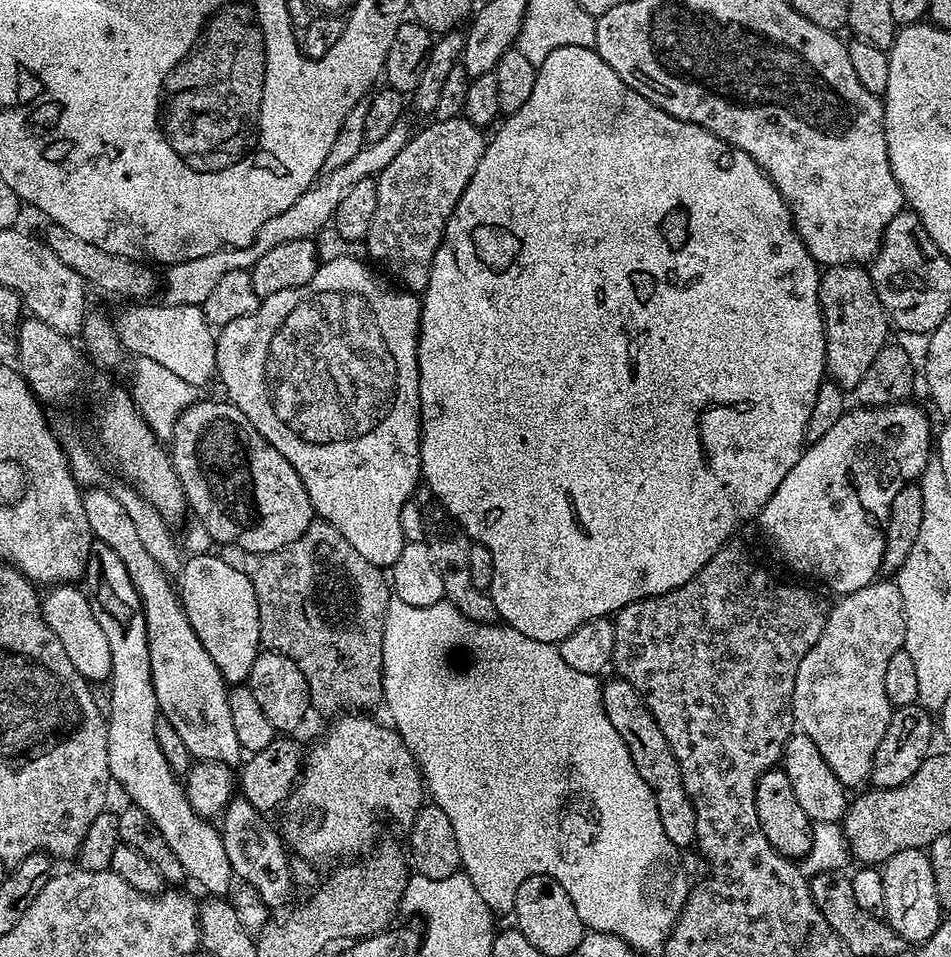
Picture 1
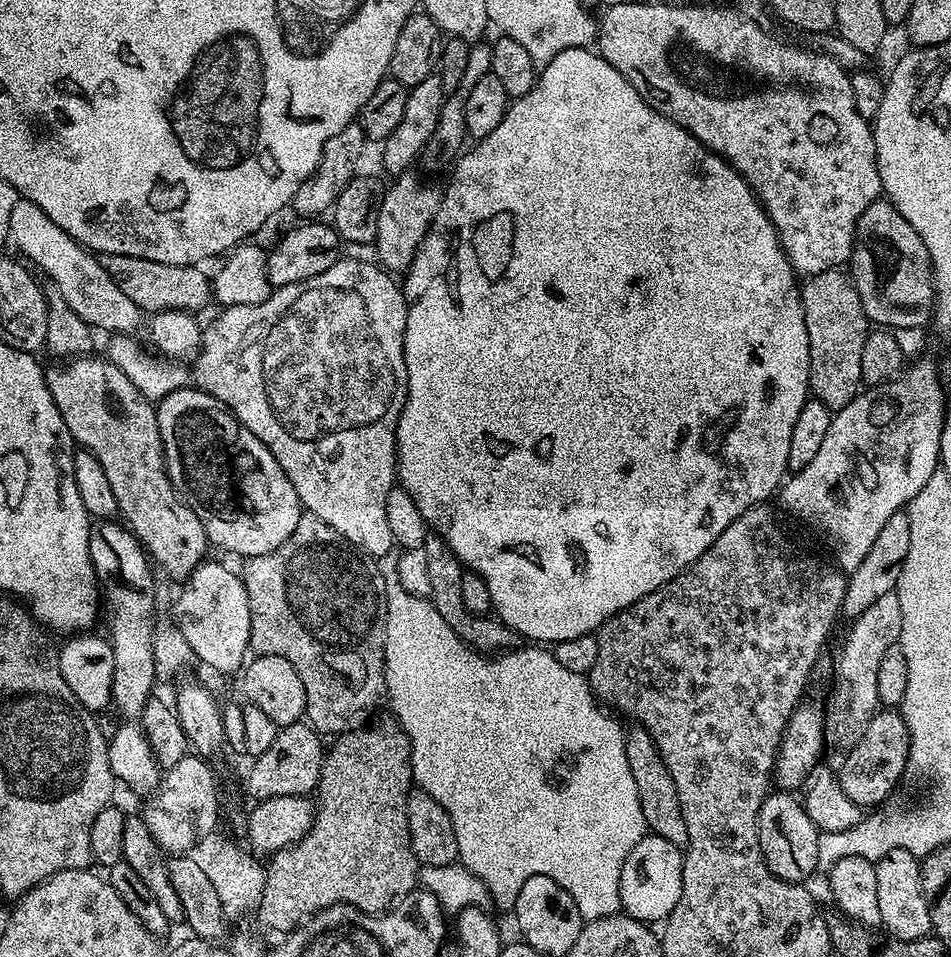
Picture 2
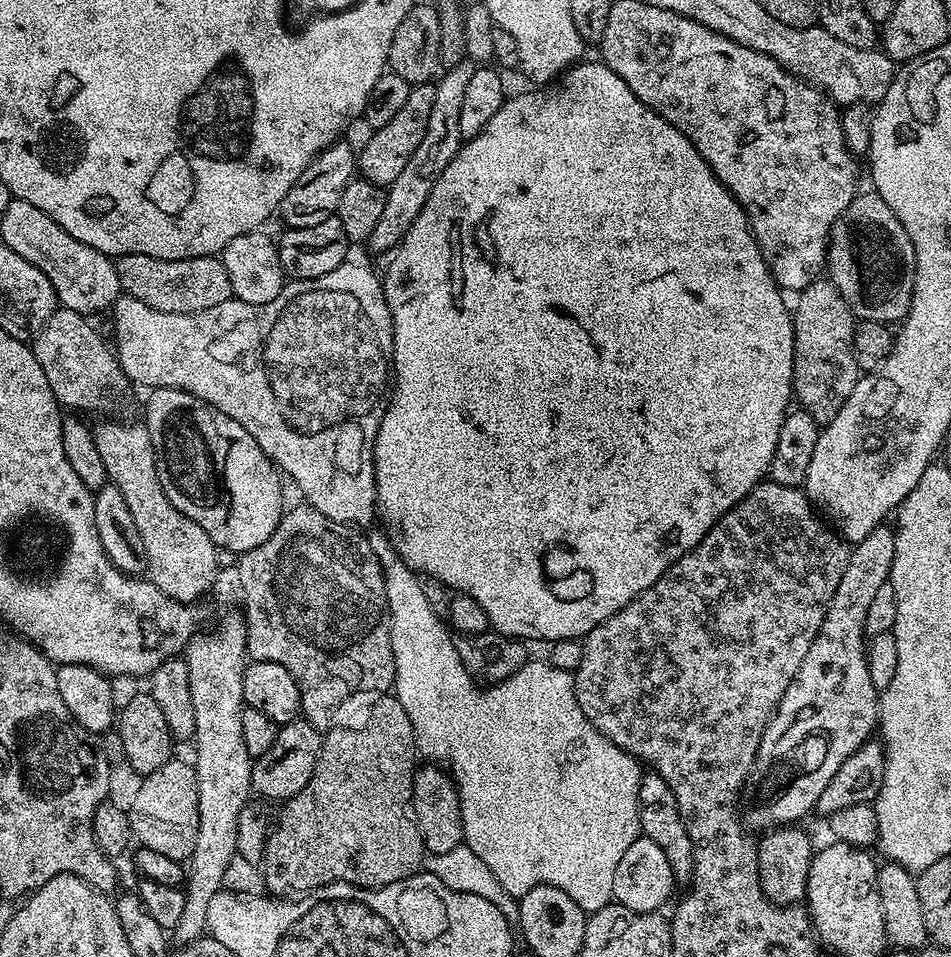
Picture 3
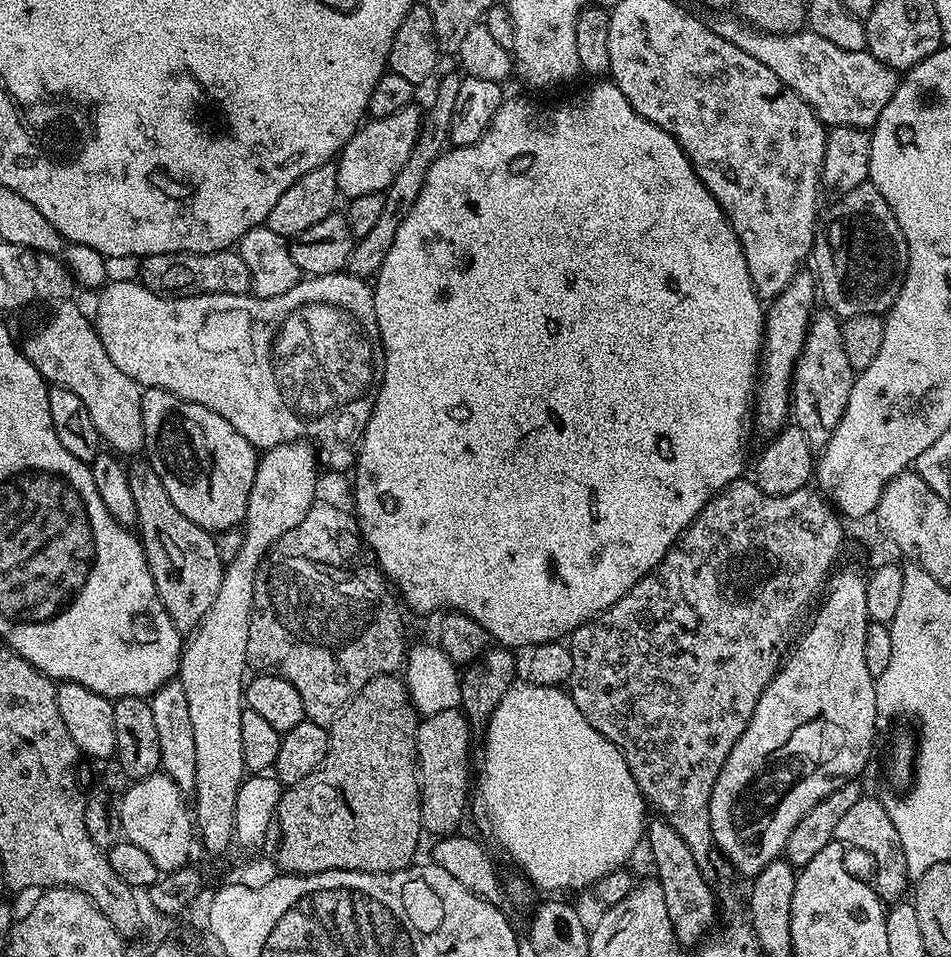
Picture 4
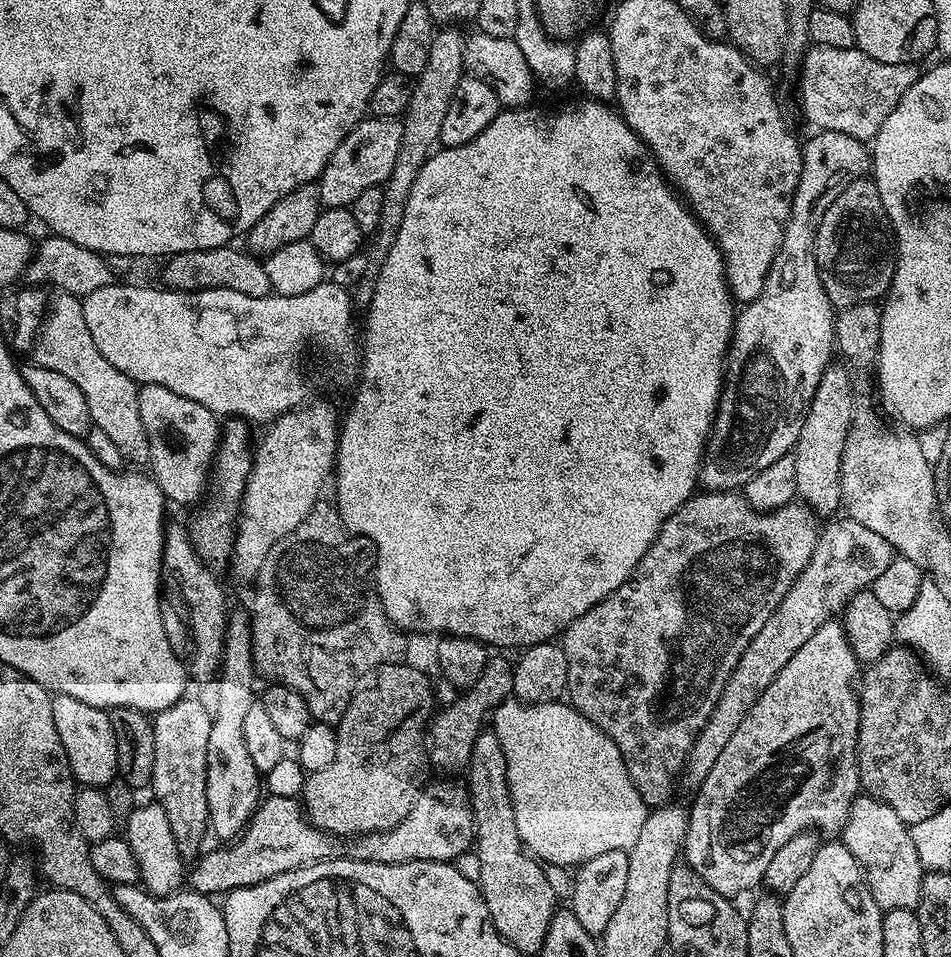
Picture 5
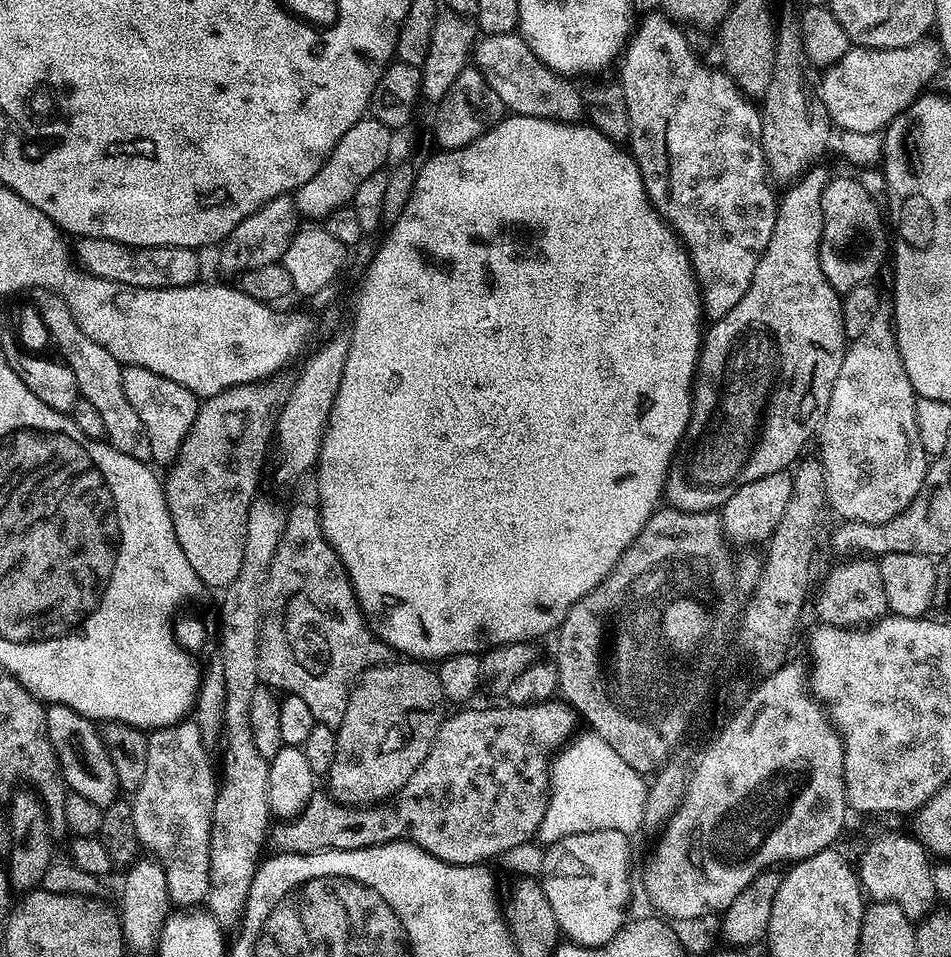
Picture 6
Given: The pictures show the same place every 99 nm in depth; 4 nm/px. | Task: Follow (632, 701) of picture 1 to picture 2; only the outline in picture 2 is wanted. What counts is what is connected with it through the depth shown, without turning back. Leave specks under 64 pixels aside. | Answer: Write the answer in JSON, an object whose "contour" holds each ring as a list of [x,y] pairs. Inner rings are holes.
{"contour":[[[632,726],[632,729],[629,727],[625,731],[624,741],[626,742],[626,762],[630,762],[634,783],[638,785],[642,814],[648,823],[648,832],[651,835],[666,838],[666,842],[687,845],[686,818],[682,818],[682,806],[678,806],[674,778],[670,778],[670,770],[666,770],[666,762],[662,762],[662,754],[658,746],[654,746],[654,738],[650,738],[646,728]]]}

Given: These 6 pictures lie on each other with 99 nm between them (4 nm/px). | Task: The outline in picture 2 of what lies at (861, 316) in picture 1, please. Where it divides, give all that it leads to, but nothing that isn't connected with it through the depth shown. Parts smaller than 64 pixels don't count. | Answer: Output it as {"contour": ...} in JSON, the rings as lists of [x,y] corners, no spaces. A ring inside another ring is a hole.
{"contour":[[[831,268],[803,281],[800,297],[810,338],[811,395],[827,408],[838,409],[851,402],[862,388],[862,346],[870,331],[870,321],[862,310],[858,290],[847,271]]]}

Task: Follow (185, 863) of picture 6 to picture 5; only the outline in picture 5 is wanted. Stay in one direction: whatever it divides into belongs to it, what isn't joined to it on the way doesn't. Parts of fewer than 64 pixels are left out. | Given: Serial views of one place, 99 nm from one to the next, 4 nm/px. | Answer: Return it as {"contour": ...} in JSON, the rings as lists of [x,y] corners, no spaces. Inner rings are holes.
{"contour":[[[192,694],[185,695],[183,700],[174,702],[166,710],[155,713],[152,720],[154,730],[154,774],[150,792],[153,792],[155,803],[166,812],[166,818],[170,820],[170,830],[174,832],[174,838],[178,844],[178,850],[184,858],[195,857],[201,851],[200,839],[208,828],[208,807],[206,806],[206,746],[210,742],[210,726],[212,714],[209,705],[195,700]]]}

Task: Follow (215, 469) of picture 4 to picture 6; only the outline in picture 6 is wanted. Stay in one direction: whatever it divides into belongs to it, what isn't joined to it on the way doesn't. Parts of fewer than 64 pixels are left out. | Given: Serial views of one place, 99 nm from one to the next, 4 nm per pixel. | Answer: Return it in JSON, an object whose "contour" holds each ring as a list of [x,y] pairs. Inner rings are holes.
{"contour":[[[140,366],[124,368],[122,390],[126,390],[130,406],[134,406],[138,418],[142,418],[142,426],[146,426],[152,460],[165,466],[176,463],[183,443],[195,424],[201,401],[190,390],[186,390],[186,386],[178,386],[178,382],[170,382],[170,378],[162,378],[162,374],[154,374],[154,370]]]}

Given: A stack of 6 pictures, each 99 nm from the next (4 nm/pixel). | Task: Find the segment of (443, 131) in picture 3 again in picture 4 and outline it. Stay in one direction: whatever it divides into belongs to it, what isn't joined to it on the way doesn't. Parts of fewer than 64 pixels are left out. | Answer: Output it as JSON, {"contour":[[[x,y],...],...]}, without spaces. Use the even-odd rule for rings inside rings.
{"contour":[[[448,72],[440,81],[438,80],[435,81],[435,84],[437,83],[436,97],[433,98],[432,105],[423,113],[420,132],[414,142],[414,150],[410,154],[406,166],[402,166],[402,170],[398,170],[398,178],[394,178],[394,182],[390,182],[387,192],[383,193],[384,205],[377,224],[370,229],[370,234],[359,237],[353,243],[346,269],[351,276],[372,278],[379,272],[382,262],[386,262],[386,254],[390,254],[390,246],[394,246],[394,234],[398,234],[398,226],[402,226],[406,214],[410,214],[410,206],[414,206],[414,202],[418,202],[418,194],[422,190],[422,182],[426,182],[426,174],[430,170],[430,166],[449,147],[450,114],[454,114],[454,101],[458,98],[461,77]]]}

